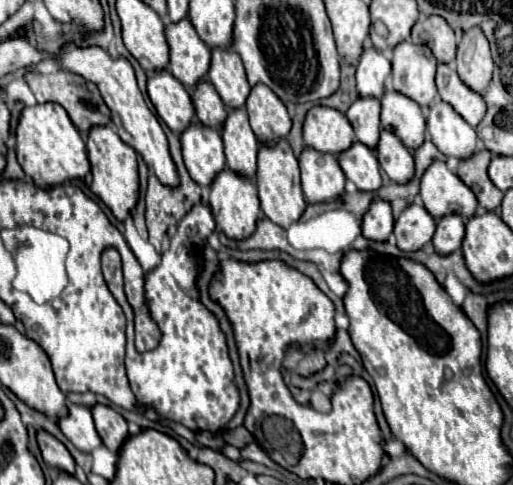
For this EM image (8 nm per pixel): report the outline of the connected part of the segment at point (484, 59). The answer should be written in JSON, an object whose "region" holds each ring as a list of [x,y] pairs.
{"region":[[[479,28],[463,32],[457,46],[455,70],[463,84],[467,84],[473,92],[481,96],[485,94],[493,74],[493,60],[489,52],[489,42],[483,32],[479,32]]]}

